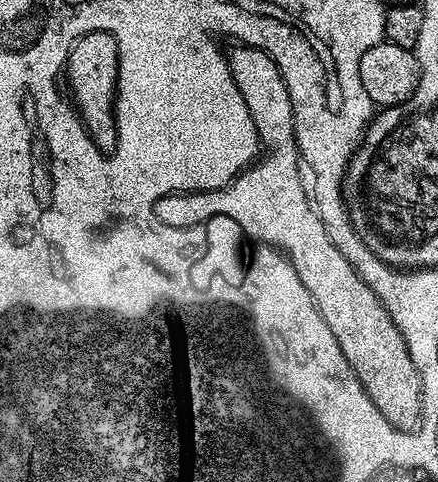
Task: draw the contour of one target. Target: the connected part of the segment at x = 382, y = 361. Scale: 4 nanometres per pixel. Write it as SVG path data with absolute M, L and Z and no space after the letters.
M237 45L232 52L228 52L227 58L231 77L243 97L243 101L249 110L249 121L252 130L269 147L277 147L266 159L254 162L245 168L233 182L226 187L220 187L218 191L191 191L176 195L162 195L153 204L153 212L172 227L196 227L203 225L211 217L217 214L226 214L232 220L239 223L244 238L251 241L254 239L257 245L274 248L289 256L293 261L293 268L299 273L299 281L311 293L323 321L327 321L327 329L335 333L335 341L339 341L339 349L343 349L343 357L347 357L347 365L359 377L367 397L371 397L373 404L383 413L383 417L396 431L417 431L417 422L421 419L421 378L415 369L415 361L411 361L411 353L407 351L407 341L403 341L403 333L395 325L387 313L387 309L371 293L371 289L355 273L351 261L335 249L335 241L327 237L325 226L317 213L317 208L311 202L307 183L301 180L302 168L299 166L299 152L294 146L293 138L293 106L291 105L291 93L287 93L287 85L283 81L283 73L279 73L279 65L269 54L258 47Z

